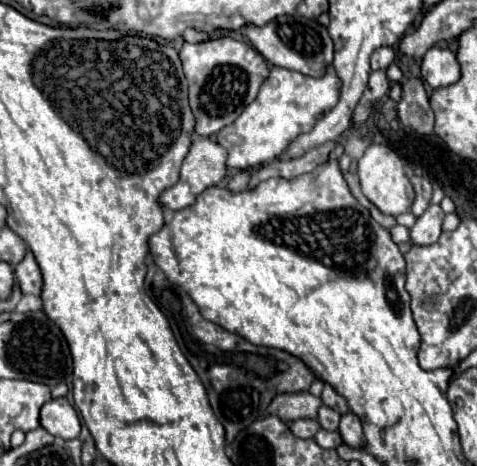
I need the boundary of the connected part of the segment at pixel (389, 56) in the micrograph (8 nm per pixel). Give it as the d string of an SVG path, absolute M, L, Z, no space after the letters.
M383 46L383 48L375 50L375 54L371 56L371 68L373 68L373 70L385 70L385 68L393 62L393 58L395 58L393 48Z

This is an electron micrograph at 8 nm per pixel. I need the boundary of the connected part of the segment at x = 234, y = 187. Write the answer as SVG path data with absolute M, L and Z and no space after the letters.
M247 170L237 172L237 174L229 180L229 184L227 184L229 192L243 192L243 190L247 188L247 184L249 184L249 178L251 178L251 172L247 172Z

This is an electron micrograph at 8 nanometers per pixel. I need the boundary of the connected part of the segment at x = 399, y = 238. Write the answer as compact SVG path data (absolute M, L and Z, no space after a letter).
M395 224L393 228L389 228L389 234L391 234L391 240L397 242L397 244L401 244L401 242L409 242L409 228L405 228L405 226Z

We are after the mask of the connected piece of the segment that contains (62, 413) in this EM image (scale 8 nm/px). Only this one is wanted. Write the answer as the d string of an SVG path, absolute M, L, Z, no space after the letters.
M57 398L49 400L41 408L41 426L63 440L73 440L79 436L81 424L75 408L67 402L67 398Z

